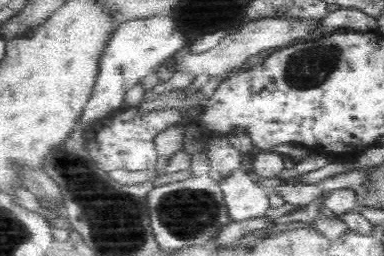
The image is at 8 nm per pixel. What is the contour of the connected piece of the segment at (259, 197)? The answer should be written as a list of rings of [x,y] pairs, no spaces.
[[[238,168],[222,181],[221,190],[227,211],[233,221],[250,220],[265,216],[269,212],[270,191],[257,186],[248,172]]]

